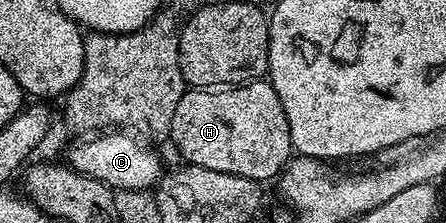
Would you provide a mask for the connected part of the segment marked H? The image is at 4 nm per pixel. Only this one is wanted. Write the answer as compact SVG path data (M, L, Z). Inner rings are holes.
M253 81L219 89L185 90L182 101L178 101L178 109L174 109L171 139L173 145L180 150L180 155L184 158L181 160L185 164L257 181L275 180L294 155L290 125L286 121L282 101L278 101L278 93L274 93L272 84L267 81Z

